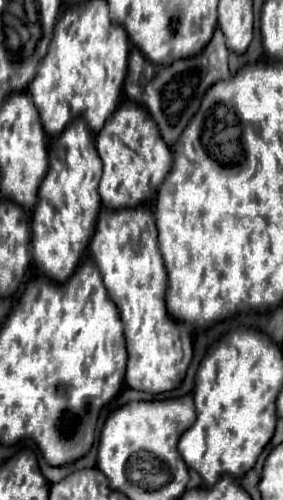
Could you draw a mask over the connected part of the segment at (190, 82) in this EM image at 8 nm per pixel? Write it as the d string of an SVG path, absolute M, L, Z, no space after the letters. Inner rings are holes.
M216 27L210 43L200 53L186 57L186 59L178 59L170 65L156 65L152 61L144 59L144 55L140 55L140 51L136 47L132 47L130 57L128 57L124 95L126 95L126 99L136 101L144 109L148 109L148 113L158 123L158 129L160 129L164 141L168 145L172 145L172 143L176 143L176 139L180 137L180 131L184 131L184 127L188 125L192 115L198 111L200 99L204 97L204 91L212 83L226 79L228 75L230 75L230 71L228 71L228 47L224 43L222 29Z

